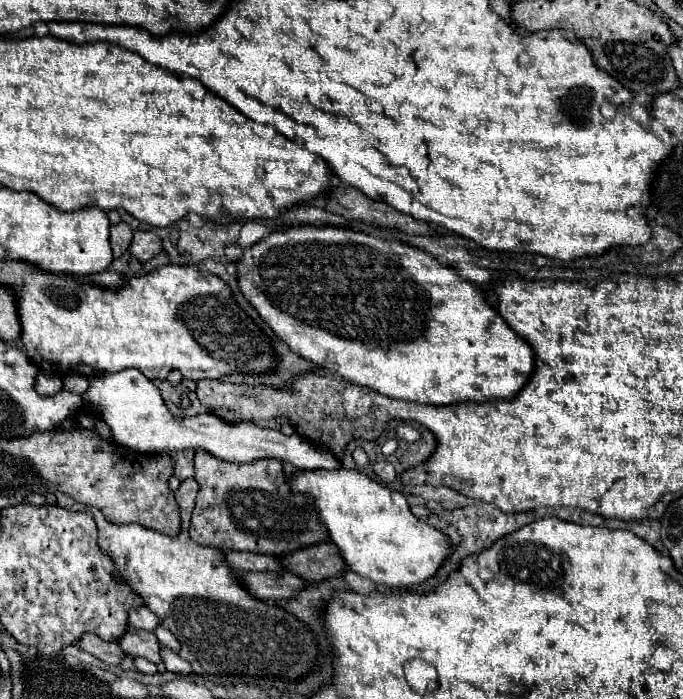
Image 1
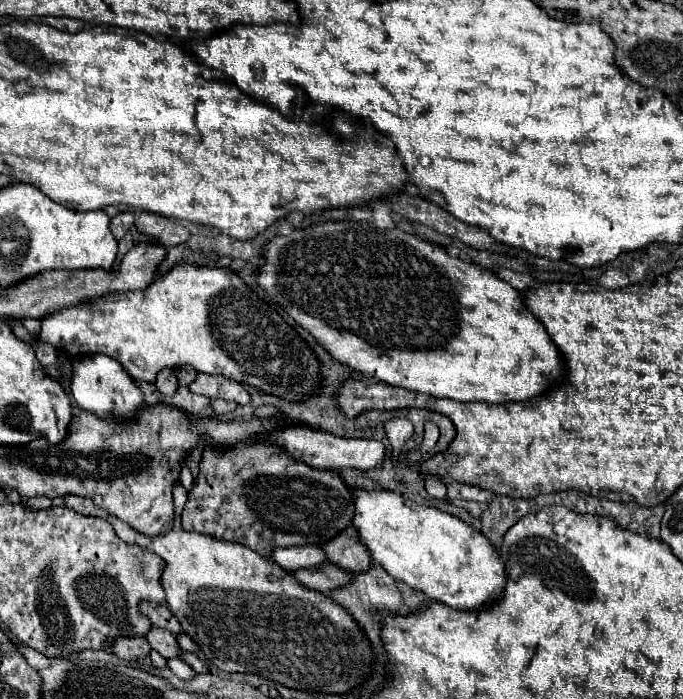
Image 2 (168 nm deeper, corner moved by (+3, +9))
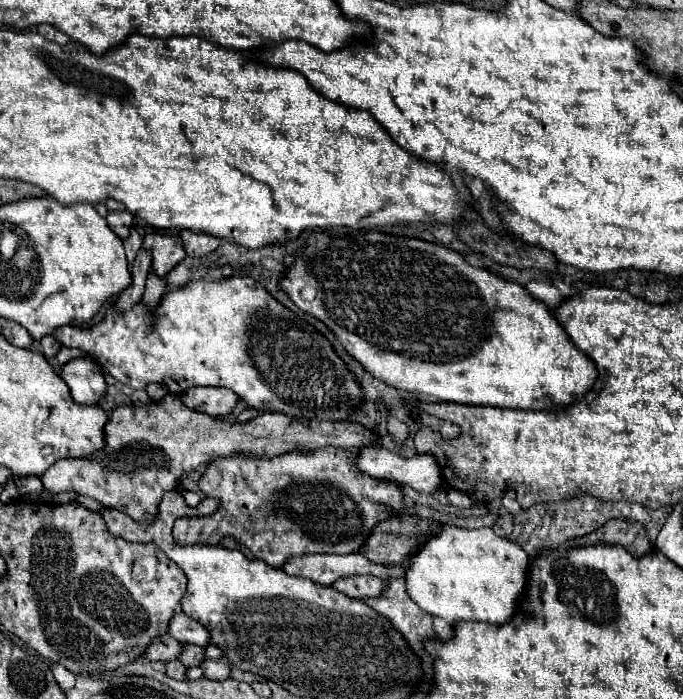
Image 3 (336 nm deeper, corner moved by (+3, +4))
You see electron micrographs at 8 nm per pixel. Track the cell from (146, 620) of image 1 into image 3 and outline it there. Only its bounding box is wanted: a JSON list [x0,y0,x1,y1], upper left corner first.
[169,610,209,648]

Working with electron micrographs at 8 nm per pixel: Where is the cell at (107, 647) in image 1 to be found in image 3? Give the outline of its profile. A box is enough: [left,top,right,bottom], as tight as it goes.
[143,634,183,662]

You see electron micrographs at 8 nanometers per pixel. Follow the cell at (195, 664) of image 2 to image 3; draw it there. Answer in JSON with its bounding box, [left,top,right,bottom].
[201,660,231,680]

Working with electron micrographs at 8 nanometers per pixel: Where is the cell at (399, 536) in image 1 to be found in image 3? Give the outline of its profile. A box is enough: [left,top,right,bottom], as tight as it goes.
[405,526,531,624]

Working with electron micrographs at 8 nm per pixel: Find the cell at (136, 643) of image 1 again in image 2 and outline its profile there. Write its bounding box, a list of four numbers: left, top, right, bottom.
[145,627,179,659]

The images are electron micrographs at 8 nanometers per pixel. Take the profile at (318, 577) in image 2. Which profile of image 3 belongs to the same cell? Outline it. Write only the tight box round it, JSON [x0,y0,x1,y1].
[333,576,385,600]

